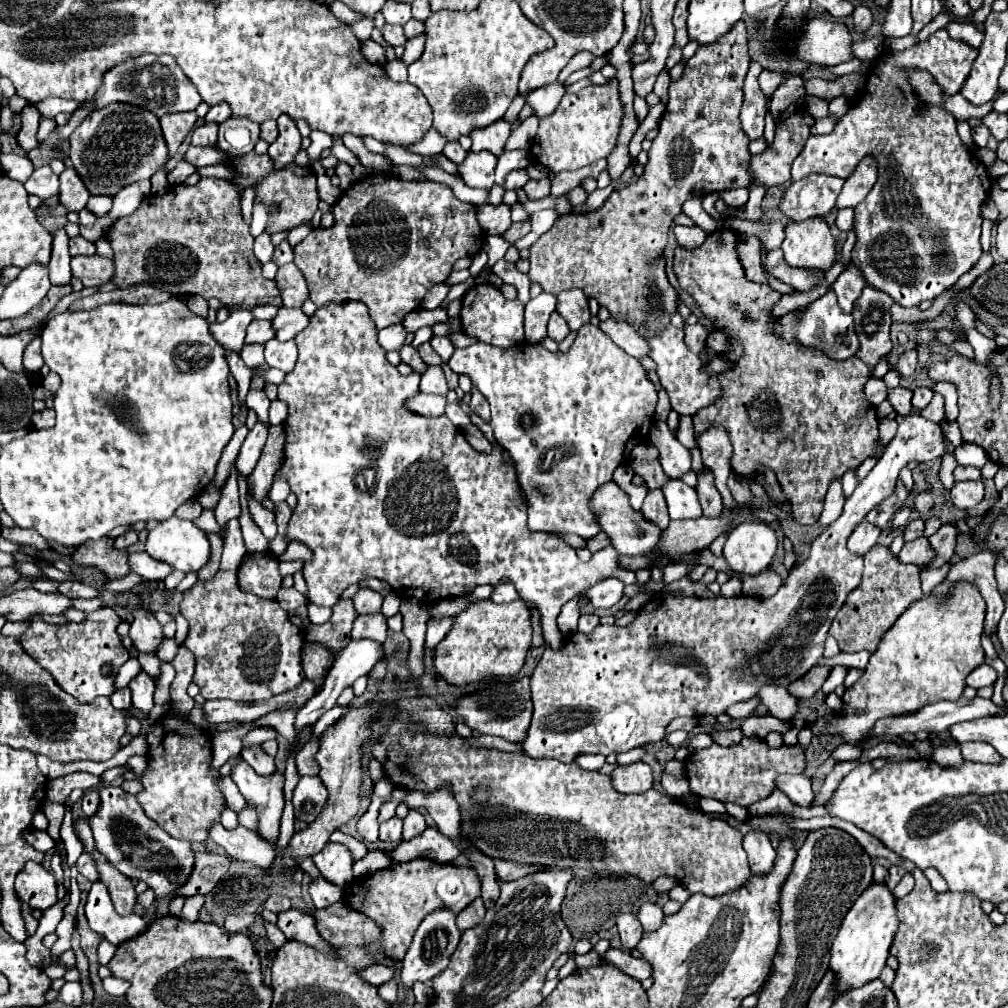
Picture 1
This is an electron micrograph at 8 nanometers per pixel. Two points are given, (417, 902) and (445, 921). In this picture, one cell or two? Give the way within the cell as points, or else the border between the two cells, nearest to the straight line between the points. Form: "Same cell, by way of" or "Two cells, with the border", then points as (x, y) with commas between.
Two cells, with the border (402, 962), (408, 947), (412, 944), (414, 933), (416, 933), (417, 928), (426, 915), (441, 908), (449, 909), (457, 914)

